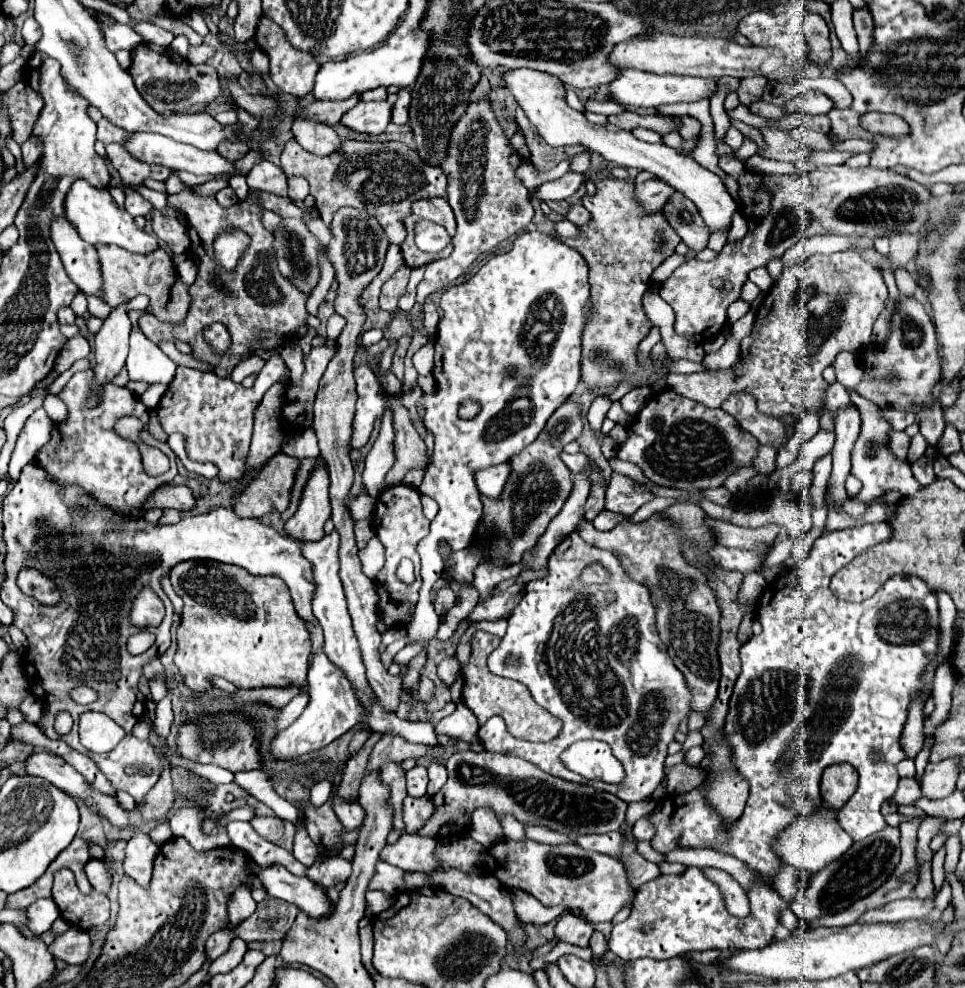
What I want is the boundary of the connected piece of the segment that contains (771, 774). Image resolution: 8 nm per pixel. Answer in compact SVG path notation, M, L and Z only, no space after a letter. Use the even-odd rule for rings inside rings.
M865 525L823 533L815 539L811 555L797 569L791 569L789 575L781 575L765 587L755 613L755 619L763 630L757 637L751 637L739 651L743 669L735 683L723 729L733 747L735 767L751 785L745 813L731 827L731 833L723 833L721 821L715 821L715 813L705 805L705 789L693 789L669 797L659 813L653 815L657 835L651 843L657 851L671 851L675 847L709 847L729 853L747 863L753 871L769 877L781 867L781 861L771 851L775 835L793 823L797 815L821 809L819 781L825 767L835 763L851 763L859 771L855 795L837 811L839 825L851 833L853 841L861 841L885 827L879 809L883 801L891 799L897 791L897 763L906 758L899 737L907 721L907 709L911 697L925 691L923 673L935 661L935 653L939 651L939 607L937 595L915 575L889 577L871 599L861 603L837 599L829 589L831 577L867 547L869 527ZM871 753L879 753L883 761L873 761ZM663 809L671 811L671 819L663 819ZM787 811L793 811L795 817L785 817Z

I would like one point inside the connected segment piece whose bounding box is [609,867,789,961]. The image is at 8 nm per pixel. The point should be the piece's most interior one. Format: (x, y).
(687, 912)

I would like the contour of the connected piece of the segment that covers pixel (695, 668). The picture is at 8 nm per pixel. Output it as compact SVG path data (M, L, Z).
M653 515L639 525L629 523L627 519L607 533L597 531L593 523L583 519L577 523L575 531L581 531L581 539L585 539L585 543L593 543L593 547L601 547L617 555L625 567L625 573L649 589L651 601L657 609L659 637L667 645L667 653L675 667L683 671L683 677L687 679L691 691L691 711L697 711L709 719L721 677L717 655L721 611L713 591L707 585L707 575L685 563L681 555L681 531L675 529L669 519L661 519L659 515Z

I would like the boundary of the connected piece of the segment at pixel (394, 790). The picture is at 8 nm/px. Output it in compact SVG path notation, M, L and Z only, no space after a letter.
M385 763L381 767L379 775L381 775L381 781L391 787L391 799L389 799L389 803L395 809L393 827L397 827L397 829L401 829L401 833L405 833L403 831L403 821L401 821L401 801L405 799L407 791L405 791L405 773L401 769L401 763Z

